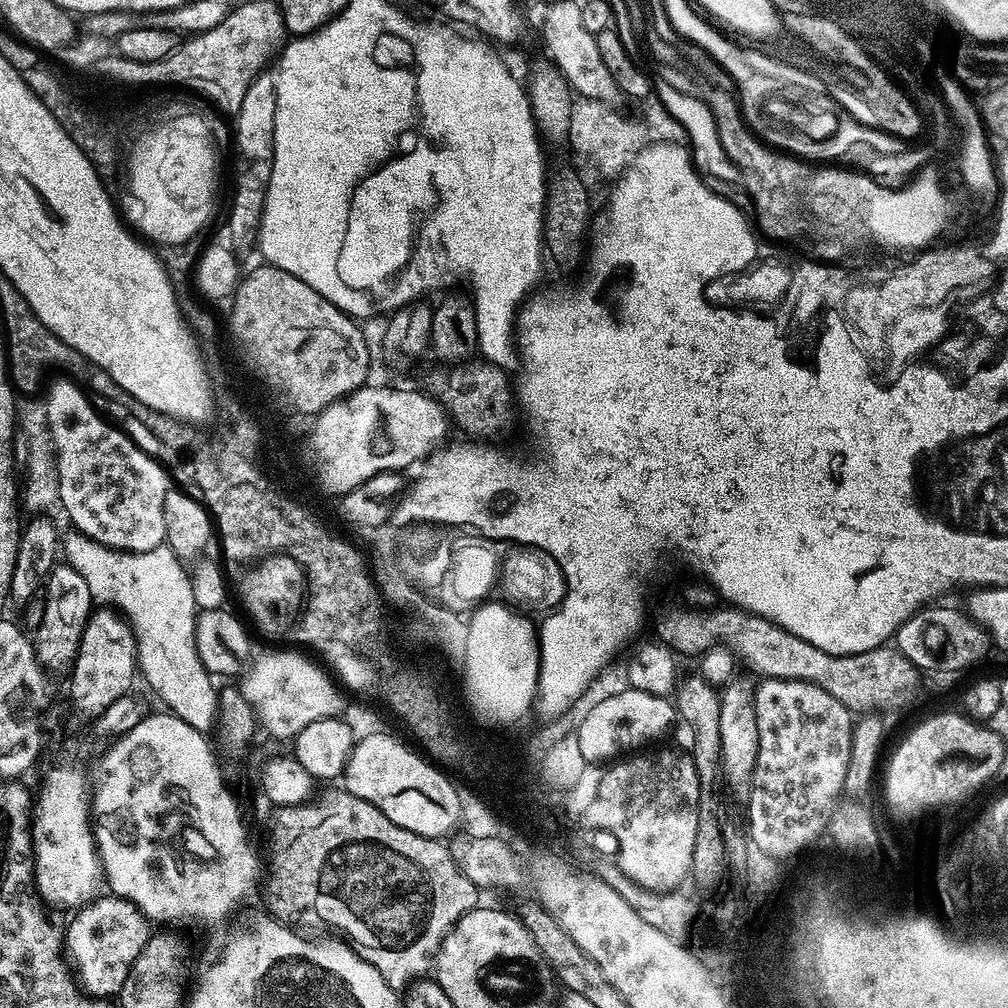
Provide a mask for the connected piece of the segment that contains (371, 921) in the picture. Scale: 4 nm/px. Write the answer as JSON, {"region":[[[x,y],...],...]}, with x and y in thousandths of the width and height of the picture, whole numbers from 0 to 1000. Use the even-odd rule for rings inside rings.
{"region":[[[343,784],[336,785],[319,791],[317,795],[314,793],[313,796],[273,803],[274,818],[270,821],[270,867],[266,877],[266,899],[271,905],[269,905],[269,908],[275,914],[287,919],[294,919],[294,916],[298,913],[298,905],[311,905],[319,916],[334,921],[338,925],[336,928],[339,930],[340,936],[349,940],[351,946],[355,946],[363,954],[367,954],[367,958],[375,961],[379,966],[379,970],[383,970],[383,974],[388,980],[394,982],[404,981],[413,972],[424,969],[430,963],[433,947],[444,924],[467,901],[473,900],[472,888],[474,888],[474,882],[470,875],[462,871],[462,867],[451,857],[443,836],[427,829],[411,827],[407,823],[399,823],[399,819],[387,815],[387,812],[383,812],[383,808],[379,808],[379,804],[375,804],[367,796],[349,790]]]}

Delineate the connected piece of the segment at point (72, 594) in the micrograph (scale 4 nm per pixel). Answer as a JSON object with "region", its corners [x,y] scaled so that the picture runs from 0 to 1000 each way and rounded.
{"region":[[[60,558],[48,568],[42,580],[42,590],[44,592],[42,621],[34,624],[37,656],[49,664],[56,663],[59,659],[70,660],[75,654],[75,646],[85,617],[93,606],[89,581],[85,581],[85,573],[81,573],[77,565],[73,565],[66,558]]]}

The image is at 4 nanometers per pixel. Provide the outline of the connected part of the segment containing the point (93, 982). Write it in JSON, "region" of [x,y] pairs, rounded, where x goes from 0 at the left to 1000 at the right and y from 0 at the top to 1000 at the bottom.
{"region":[[[101,887],[74,906],[65,921],[65,948],[80,981],[94,990],[118,989],[129,958],[149,928],[149,914],[130,893]]]}

